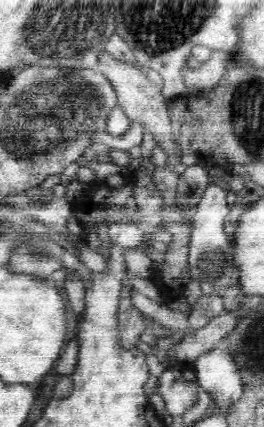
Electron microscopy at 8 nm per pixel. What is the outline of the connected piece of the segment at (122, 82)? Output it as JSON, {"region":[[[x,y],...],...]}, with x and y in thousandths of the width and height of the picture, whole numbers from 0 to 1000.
{"region":[[[390,119],[371,131],[367,159],[420,190],[420,199],[439,211],[447,227],[447,248],[481,267],[481,274],[500,283],[500,300],[511,290],[527,295],[549,293],[564,311],[580,316],[583,328],[636,368],[633,389],[648,393],[689,384],[693,356],[670,342],[652,309],[648,276],[636,267],[636,239],[621,232],[614,220],[587,206],[557,176],[530,166],[492,148],[466,141],[436,138],[405,119]]]}

